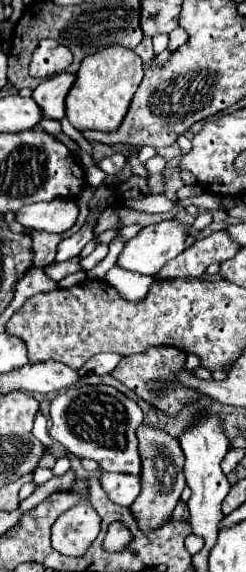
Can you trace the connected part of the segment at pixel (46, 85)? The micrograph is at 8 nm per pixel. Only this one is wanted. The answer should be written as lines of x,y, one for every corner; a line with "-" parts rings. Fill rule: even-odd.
58,74
48,80
44,80
38,88
32,92
32,100
44,110
44,118
62,120
64,118
64,98
74,82
74,74

